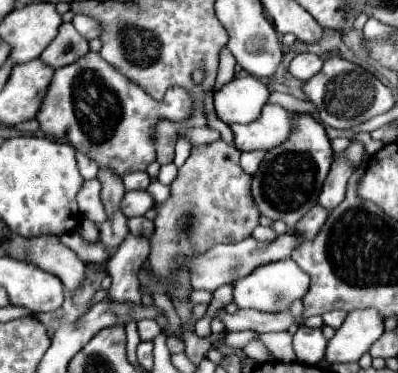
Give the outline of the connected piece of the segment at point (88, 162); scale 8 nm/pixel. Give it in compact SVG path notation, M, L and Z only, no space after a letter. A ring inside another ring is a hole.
M76 152L76 160L78 160L78 170L80 170L82 178L90 180L98 174L98 162L94 162L90 156L86 156L82 152Z

